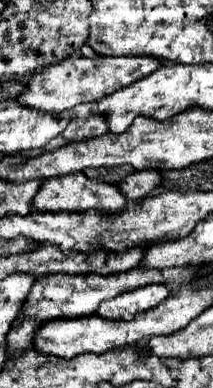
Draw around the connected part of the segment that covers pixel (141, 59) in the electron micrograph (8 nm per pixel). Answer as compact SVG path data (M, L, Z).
M73 54L71 58L67 58L59 64L51 64L43 70L37 70L31 76L31 80L27 82L25 90L17 98L19 98L19 102L23 102L23 106L31 106L33 110L59 114L77 104L97 102L97 100L113 94L115 90L121 90L123 86L129 86L141 78L145 78L159 66L161 66L161 62L157 58L147 58L147 56L119 56L119 58L99 56L99 58L91 60L91 58Z

